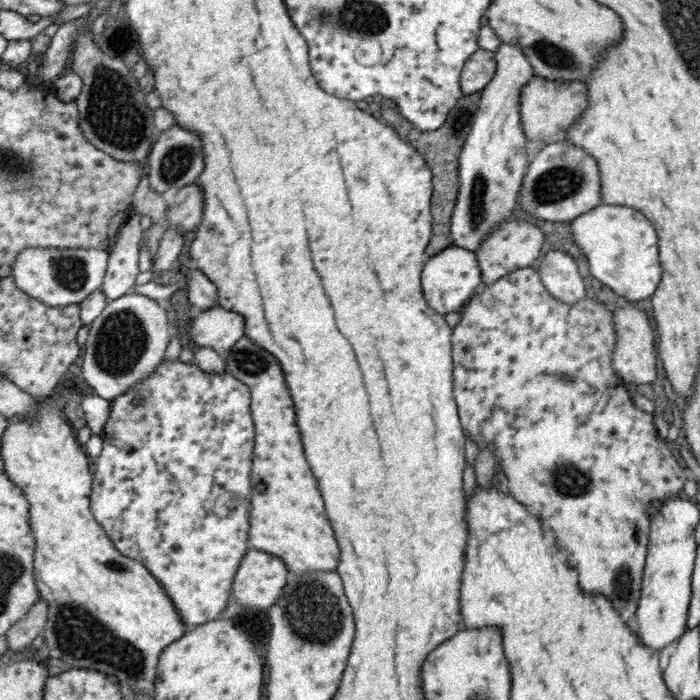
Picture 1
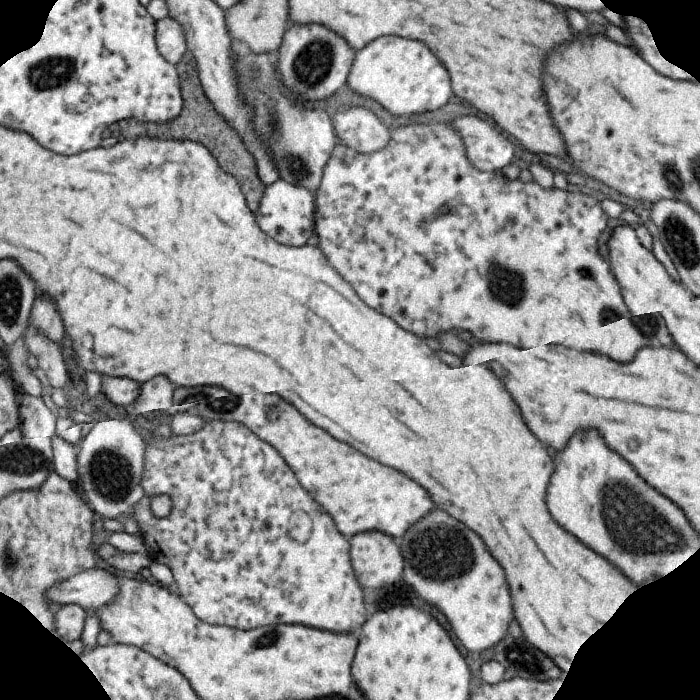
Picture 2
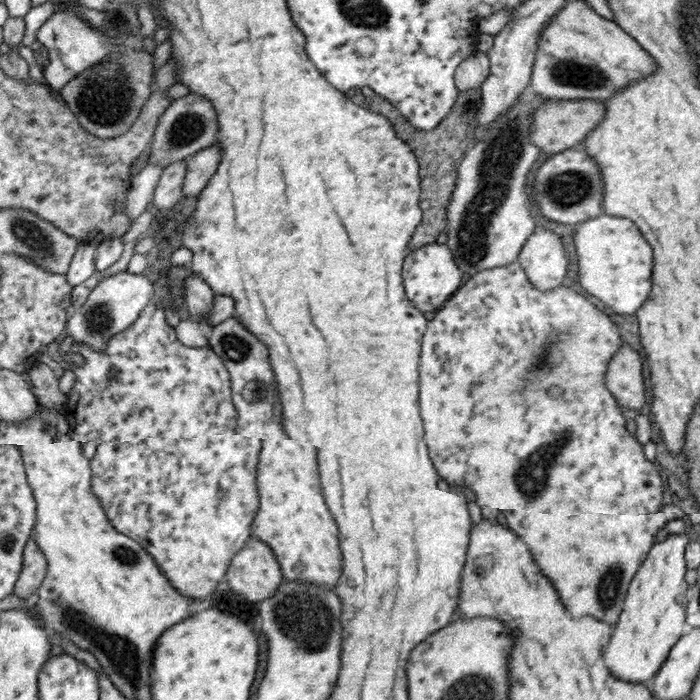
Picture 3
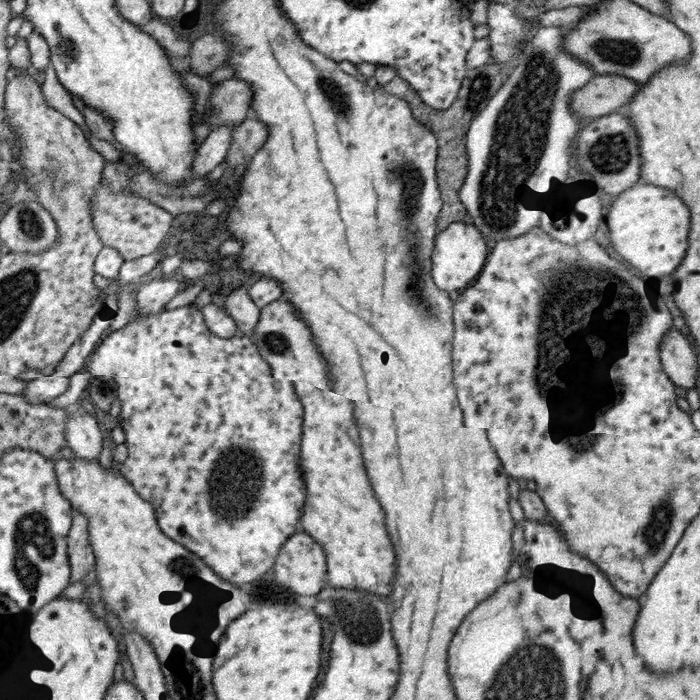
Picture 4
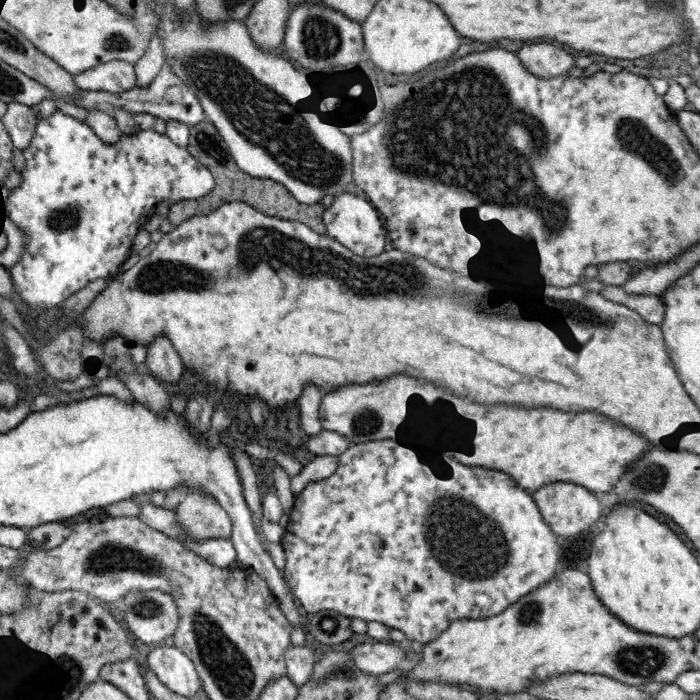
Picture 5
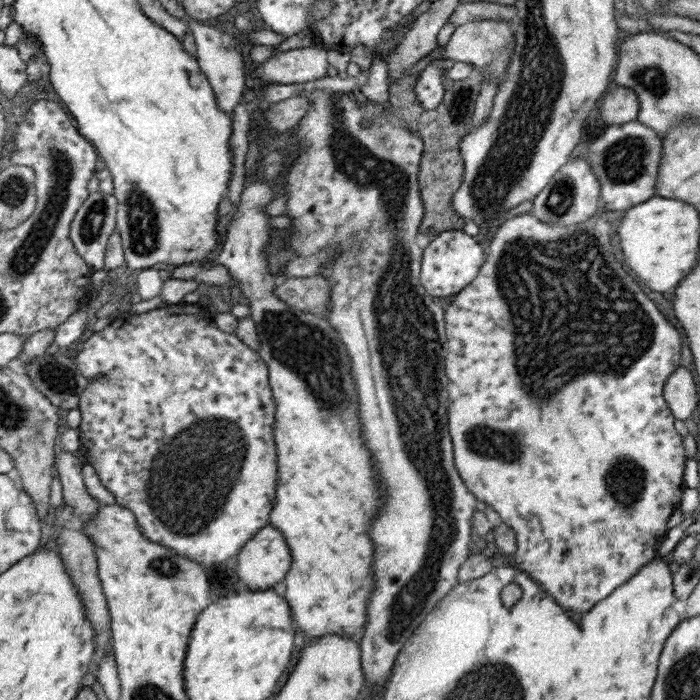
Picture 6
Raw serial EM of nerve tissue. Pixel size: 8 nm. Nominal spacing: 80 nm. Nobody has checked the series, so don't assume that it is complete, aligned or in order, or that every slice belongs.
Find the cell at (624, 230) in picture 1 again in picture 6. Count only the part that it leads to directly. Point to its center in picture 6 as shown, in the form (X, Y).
(659, 240)

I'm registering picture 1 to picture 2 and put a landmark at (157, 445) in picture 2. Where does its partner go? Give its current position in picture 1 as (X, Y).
(174, 351)

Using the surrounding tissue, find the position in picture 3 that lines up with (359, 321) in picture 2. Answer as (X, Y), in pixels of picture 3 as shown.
(405, 404)

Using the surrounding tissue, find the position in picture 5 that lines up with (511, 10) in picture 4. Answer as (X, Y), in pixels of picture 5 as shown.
(149, 81)

